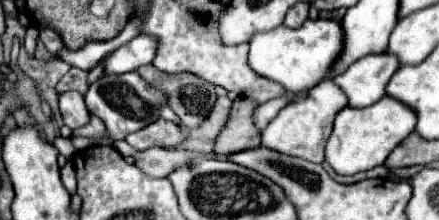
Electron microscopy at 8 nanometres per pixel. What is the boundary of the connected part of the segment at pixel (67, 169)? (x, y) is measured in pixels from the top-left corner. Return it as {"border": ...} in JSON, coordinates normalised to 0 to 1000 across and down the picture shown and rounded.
{"border":[[[155,732],[153,745],[137,768],[137,805],[150,864],[162,886],[171,882],[175,864],[175,814],[164,732]]]}

